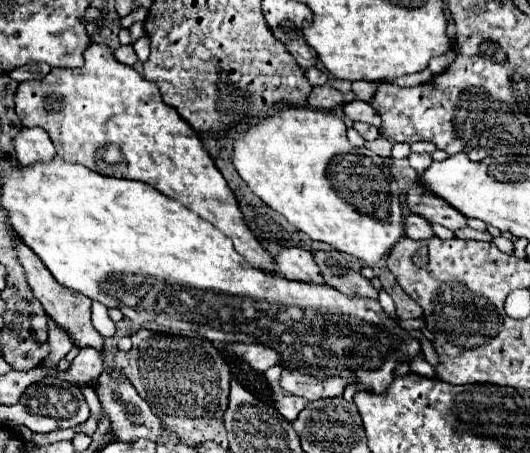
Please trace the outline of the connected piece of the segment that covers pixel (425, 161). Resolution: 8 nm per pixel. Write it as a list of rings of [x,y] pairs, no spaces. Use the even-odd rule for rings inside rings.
[[[410,153],[408,161],[410,161],[410,167],[416,173],[422,173],[422,171],[426,171],[432,165],[432,157],[428,153]]]

